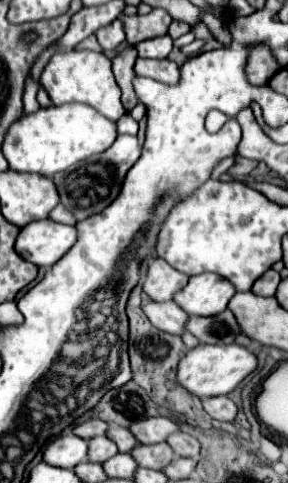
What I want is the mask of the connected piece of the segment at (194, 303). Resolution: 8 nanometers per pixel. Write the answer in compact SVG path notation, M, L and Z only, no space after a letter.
M202 273L190 277L188 285L174 295L174 301L188 315L218 315L226 309L228 301L234 297L236 289L232 283L216 273Z

